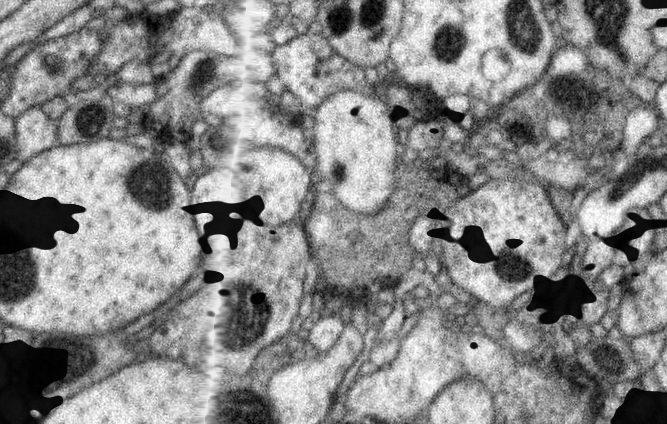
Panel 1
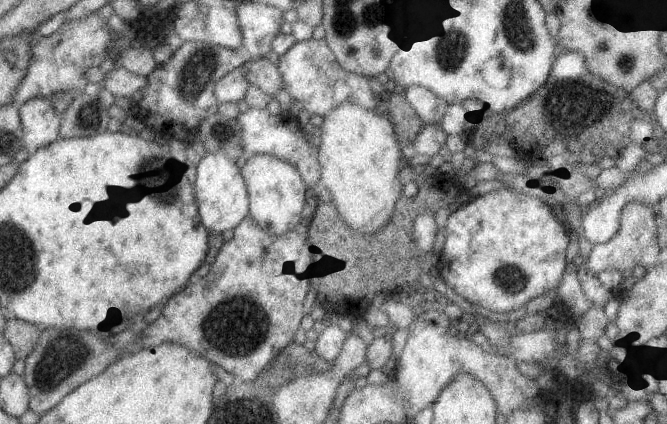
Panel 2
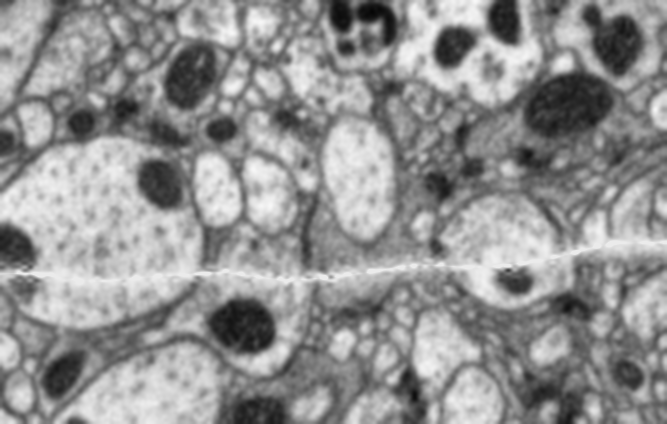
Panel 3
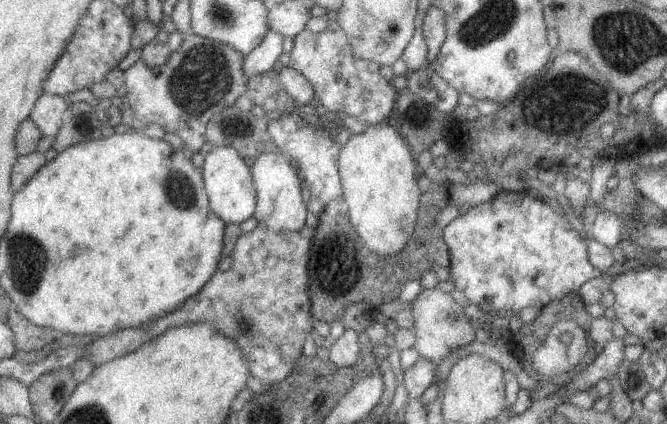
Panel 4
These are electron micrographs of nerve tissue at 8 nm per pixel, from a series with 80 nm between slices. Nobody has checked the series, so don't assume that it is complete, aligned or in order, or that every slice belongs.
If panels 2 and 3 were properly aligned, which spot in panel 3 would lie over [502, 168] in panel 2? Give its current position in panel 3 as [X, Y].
[496, 168]

